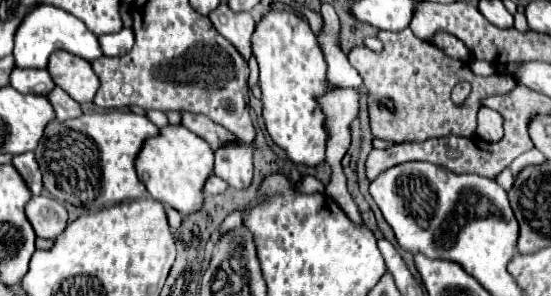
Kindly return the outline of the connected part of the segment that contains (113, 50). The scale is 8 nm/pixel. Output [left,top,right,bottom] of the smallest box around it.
[98,29,134,57]

